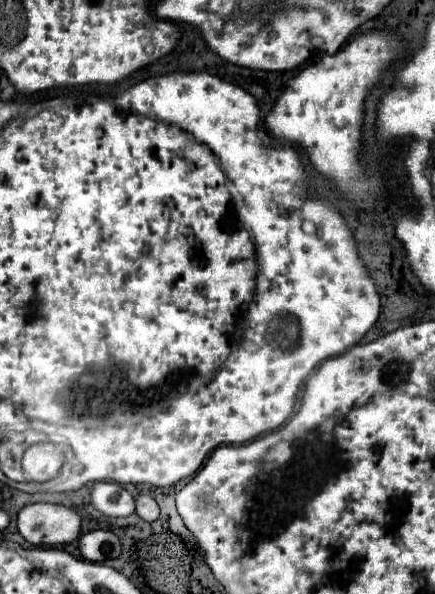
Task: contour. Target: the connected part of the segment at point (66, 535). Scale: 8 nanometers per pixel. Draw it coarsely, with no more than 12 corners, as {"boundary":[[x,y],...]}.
{"boundary":[[30,504],[18,532],[32,546],[70,544],[80,516],[58,504]]}

